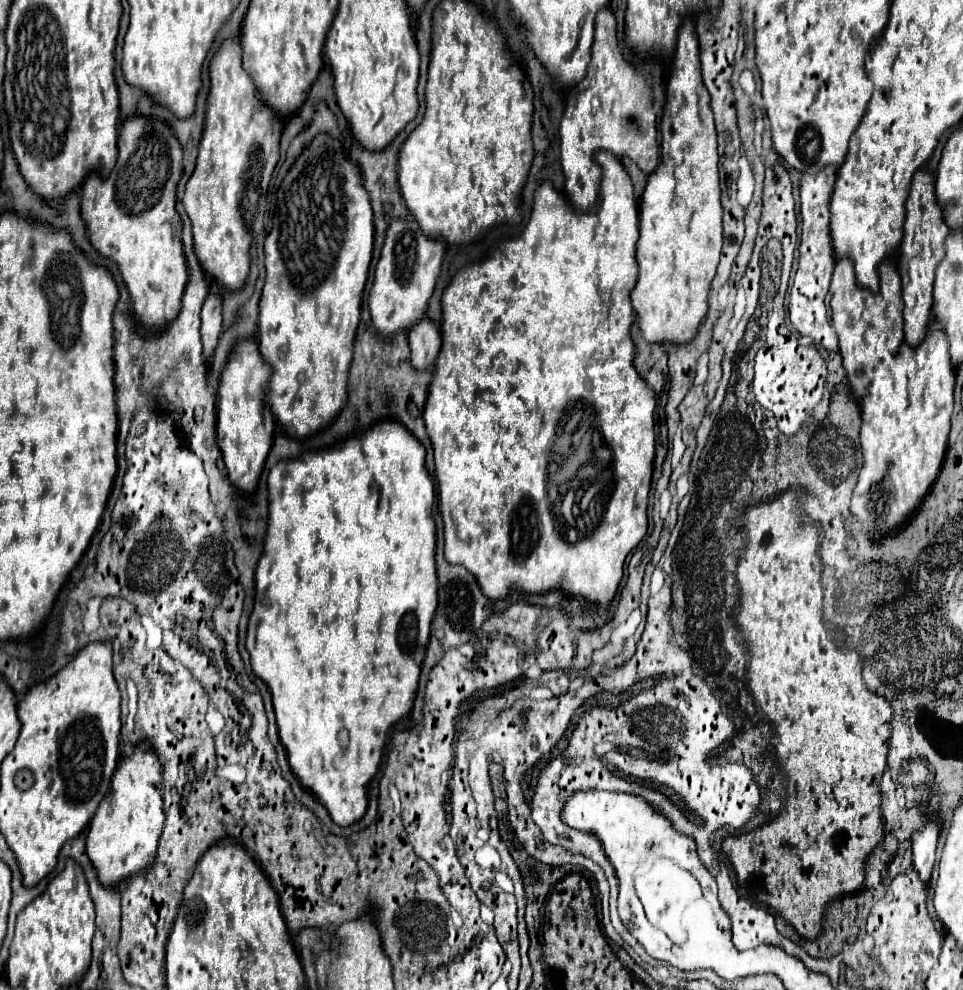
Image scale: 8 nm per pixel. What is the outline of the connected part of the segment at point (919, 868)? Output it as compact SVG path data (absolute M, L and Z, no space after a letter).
M930 820L920 832L912 836L912 850L914 850L914 870L920 874L920 880L928 884L934 866L934 852L938 842L938 824Z

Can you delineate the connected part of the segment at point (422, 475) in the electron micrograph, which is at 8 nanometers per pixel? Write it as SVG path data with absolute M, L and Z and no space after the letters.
M384 421L348 438L326 452L316 452L307 460L304 457L278 462L269 472L269 519L264 540L264 556L256 568L256 604L248 624L248 652L252 660L252 670L268 684L272 692L278 734L288 752L288 764L294 776L304 788L308 788L320 804L330 812L338 826L350 826L360 820L368 808L368 784L374 778L380 758L386 746L388 730L394 722L406 716L416 698L418 678L422 670L422 660L426 656L426 646L430 638L430 624L434 620L434 610L438 606L438 578L436 578L436 522L434 522L434 484L424 466L426 450L422 444L397 421Z

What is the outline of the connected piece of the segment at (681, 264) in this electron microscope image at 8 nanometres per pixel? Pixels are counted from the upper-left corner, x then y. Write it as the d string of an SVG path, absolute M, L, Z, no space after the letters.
M692 18L678 32L660 126L660 162L648 178L640 204L640 238L636 244L640 272L632 290L632 304L646 342L684 344L694 338L708 314L710 284L722 252L718 144L710 94L700 74L700 46Z

